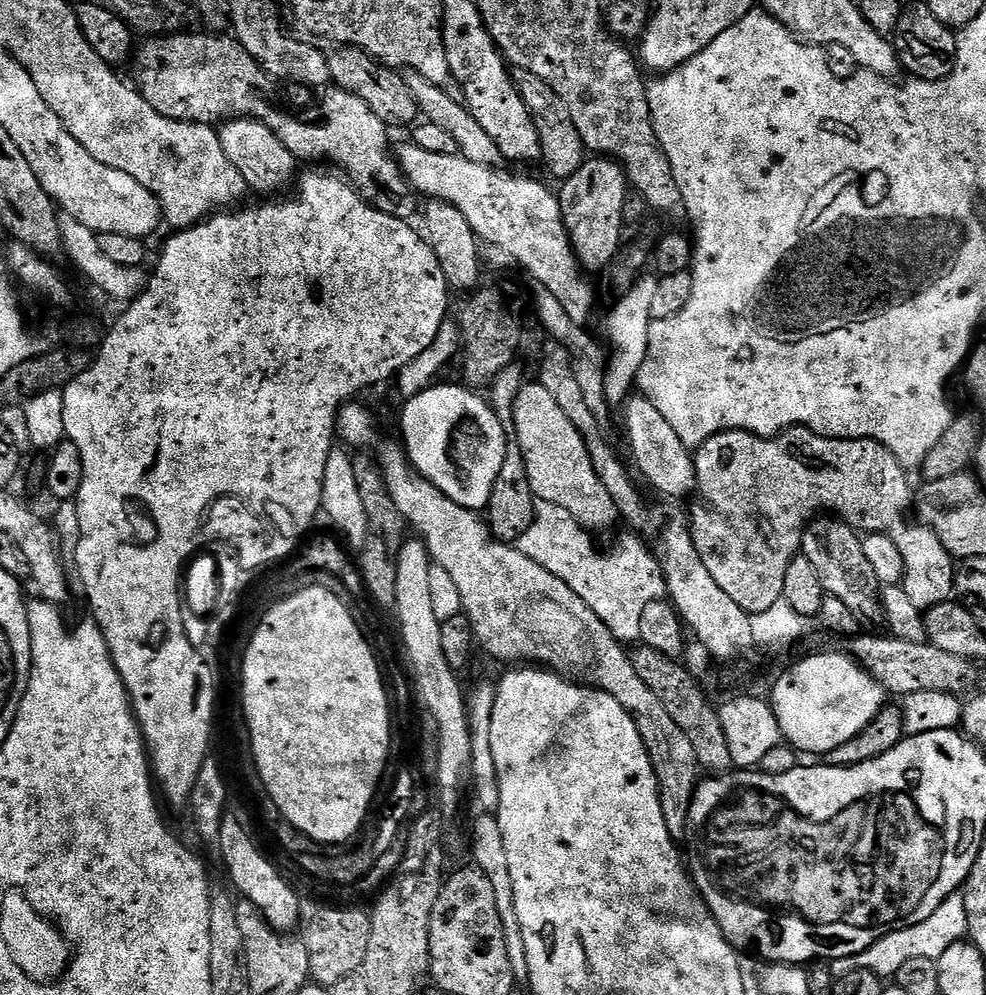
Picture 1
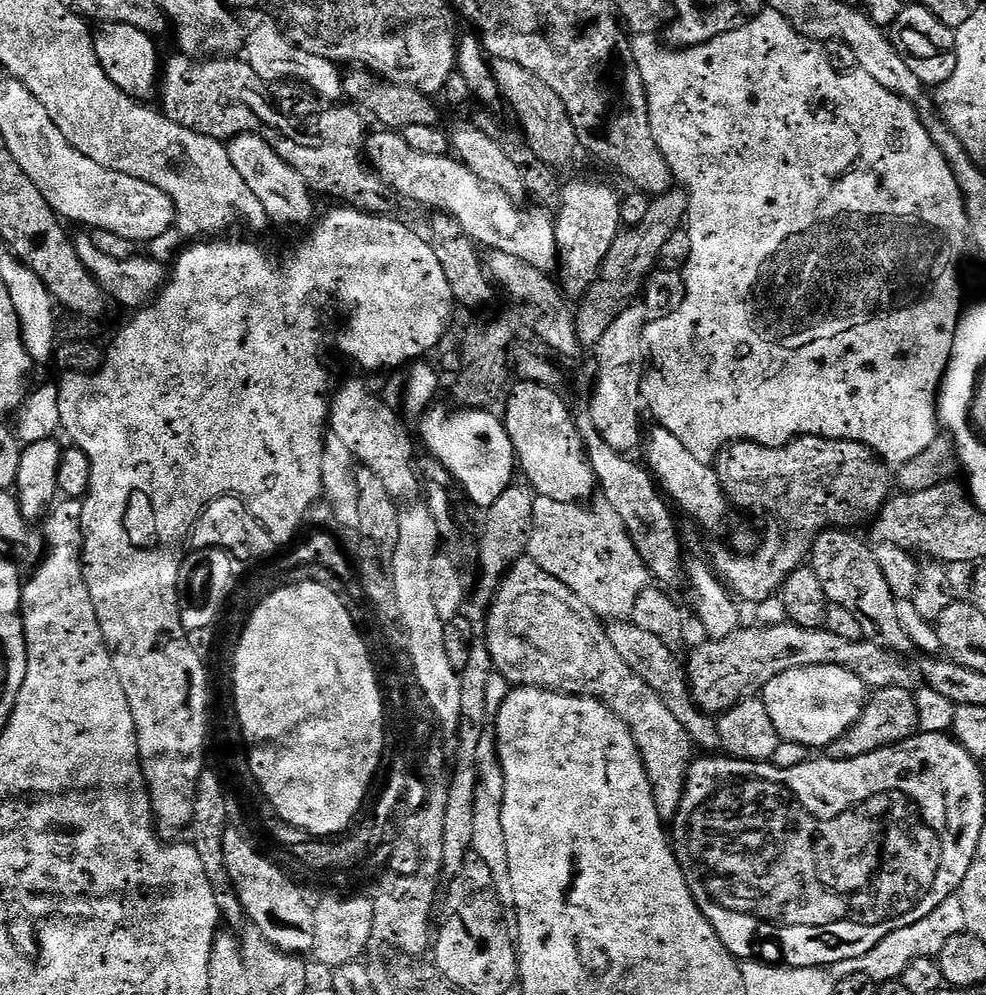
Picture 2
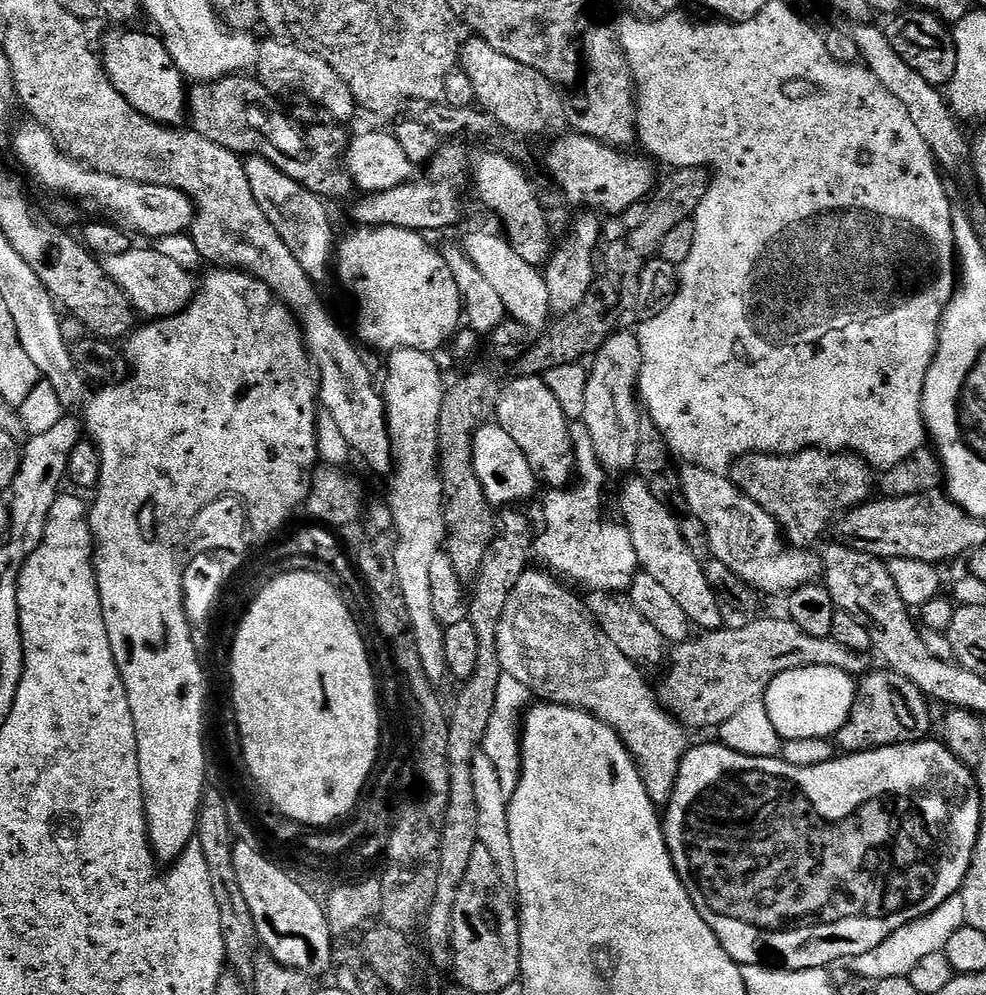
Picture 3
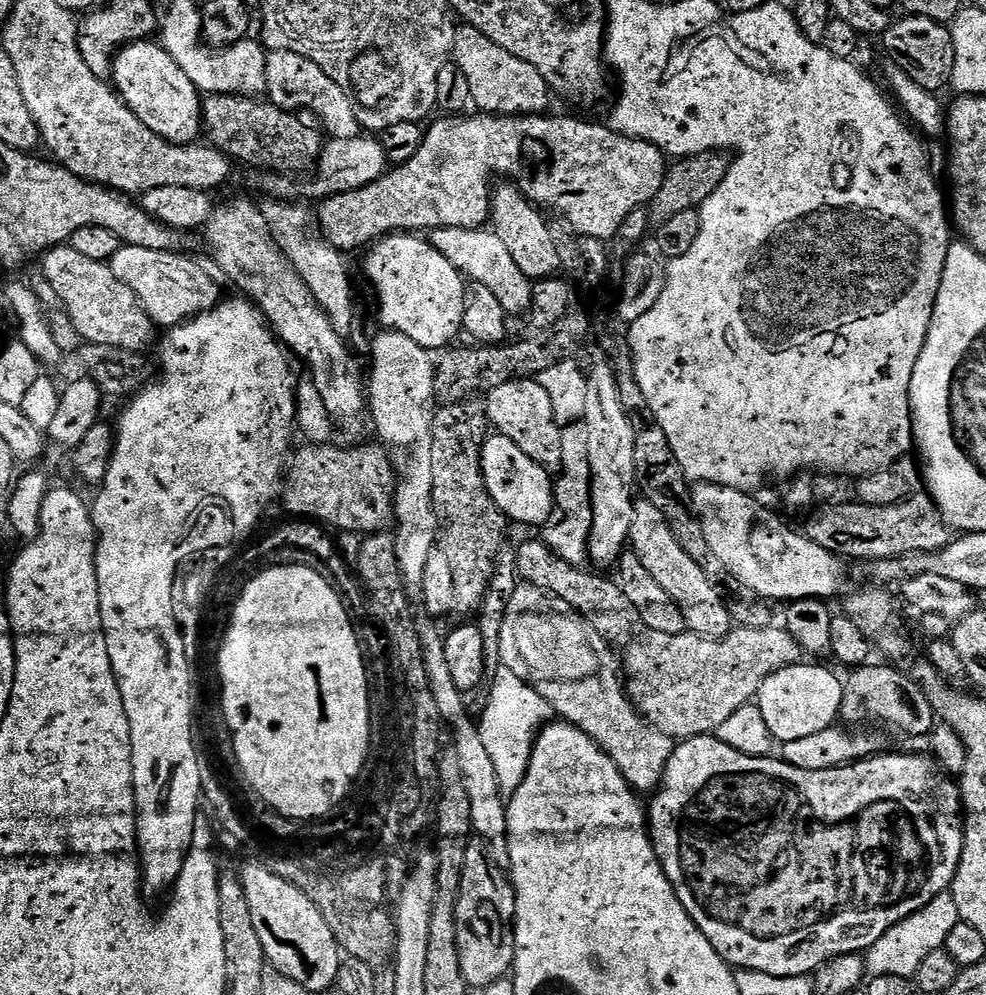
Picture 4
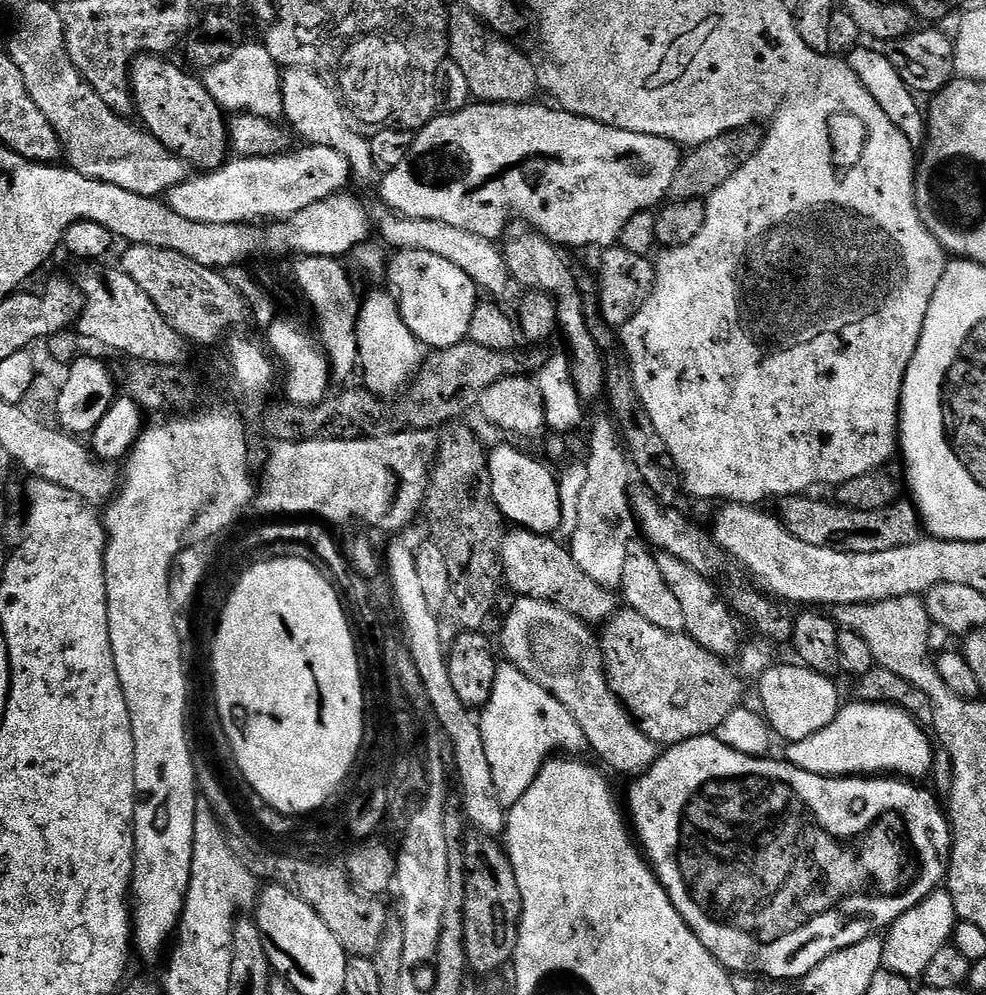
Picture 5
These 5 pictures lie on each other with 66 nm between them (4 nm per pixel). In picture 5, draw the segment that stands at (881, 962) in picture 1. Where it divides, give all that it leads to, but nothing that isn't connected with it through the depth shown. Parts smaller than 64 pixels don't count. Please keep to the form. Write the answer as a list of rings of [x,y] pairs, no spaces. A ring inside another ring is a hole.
[[[937,890],[929,894],[918,906],[906,910],[902,918],[898,918],[887,929],[883,937],[883,967],[894,974],[902,974],[909,978],[923,977],[927,964],[934,959],[934,954],[949,943],[955,932],[958,917],[954,910],[952,896],[946,890]]]

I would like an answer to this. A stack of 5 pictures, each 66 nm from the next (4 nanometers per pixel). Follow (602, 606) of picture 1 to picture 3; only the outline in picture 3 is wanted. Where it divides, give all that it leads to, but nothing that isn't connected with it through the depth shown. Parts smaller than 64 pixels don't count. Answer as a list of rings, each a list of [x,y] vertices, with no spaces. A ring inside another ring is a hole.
[[[583,422],[573,423],[571,429],[578,479],[569,487],[545,491],[544,529],[541,532],[539,529],[534,536],[535,559],[540,559],[545,564],[541,565],[557,577],[573,580],[568,581],[573,585],[585,584],[585,589],[593,592],[627,593],[632,579],[641,571],[634,543],[623,523],[615,524],[604,517],[606,473],[598,458],[598,450],[594,450],[590,430],[586,430]]]

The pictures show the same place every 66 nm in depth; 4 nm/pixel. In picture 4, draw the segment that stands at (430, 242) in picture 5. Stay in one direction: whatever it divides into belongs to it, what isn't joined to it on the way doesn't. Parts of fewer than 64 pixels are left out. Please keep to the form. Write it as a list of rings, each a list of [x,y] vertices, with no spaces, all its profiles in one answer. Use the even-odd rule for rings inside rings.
[[[433,228],[430,232],[430,242],[450,266],[454,266],[469,281],[481,288],[488,288],[498,302],[502,302],[502,310],[506,310],[509,317],[516,318],[529,311],[532,306],[534,284],[528,275],[514,262],[510,250],[502,243],[502,238],[496,236],[495,231],[484,228]]]

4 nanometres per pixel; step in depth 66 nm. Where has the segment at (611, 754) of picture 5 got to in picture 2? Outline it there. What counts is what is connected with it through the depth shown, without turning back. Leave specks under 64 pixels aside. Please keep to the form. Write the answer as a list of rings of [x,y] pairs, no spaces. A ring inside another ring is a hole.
[[[521,558],[509,568],[508,573],[504,575],[501,580],[499,588],[496,589],[496,596],[492,600],[492,606],[488,610],[488,623],[486,625],[488,630],[488,649],[490,650],[490,658],[492,659],[492,667],[499,675],[503,676],[512,686],[523,686],[525,688],[545,688],[547,692],[561,692],[563,696],[589,696],[595,700],[601,700],[607,708],[611,710],[614,715],[621,720],[630,730],[630,734],[634,738],[634,742],[640,751],[640,757],[644,763],[644,769],[648,775],[648,781],[652,787],[652,797],[654,798],[654,806],[658,809],[658,818],[665,822],[671,822],[678,814],[678,806],[682,802],[682,794],[684,793],[684,786],[688,781],[688,770],[692,766],[694,759],[694,745],[691,737],[688,736],[686,730],[682,728],[681,722],[671,714],[670,710],[666,708],[666,702],[663,701],[658,694],[654,692],[622,660],[621,655],[614,650],[613,642],[610,642],[608,637],[608,629],[605,621],[594,614],[594,610],[590,610],[590,606],[586,606],[586,602],[582,602],[582,598],[578,598],[578,594],[574,594],[574,590],[570,590],[570,586],[566,586],[562,582],[558,582],[558,578],[554,578],[550,574],[546,574],[546,570],[542,570],[542,566],[538,566],[538,562],[531,558]]]

